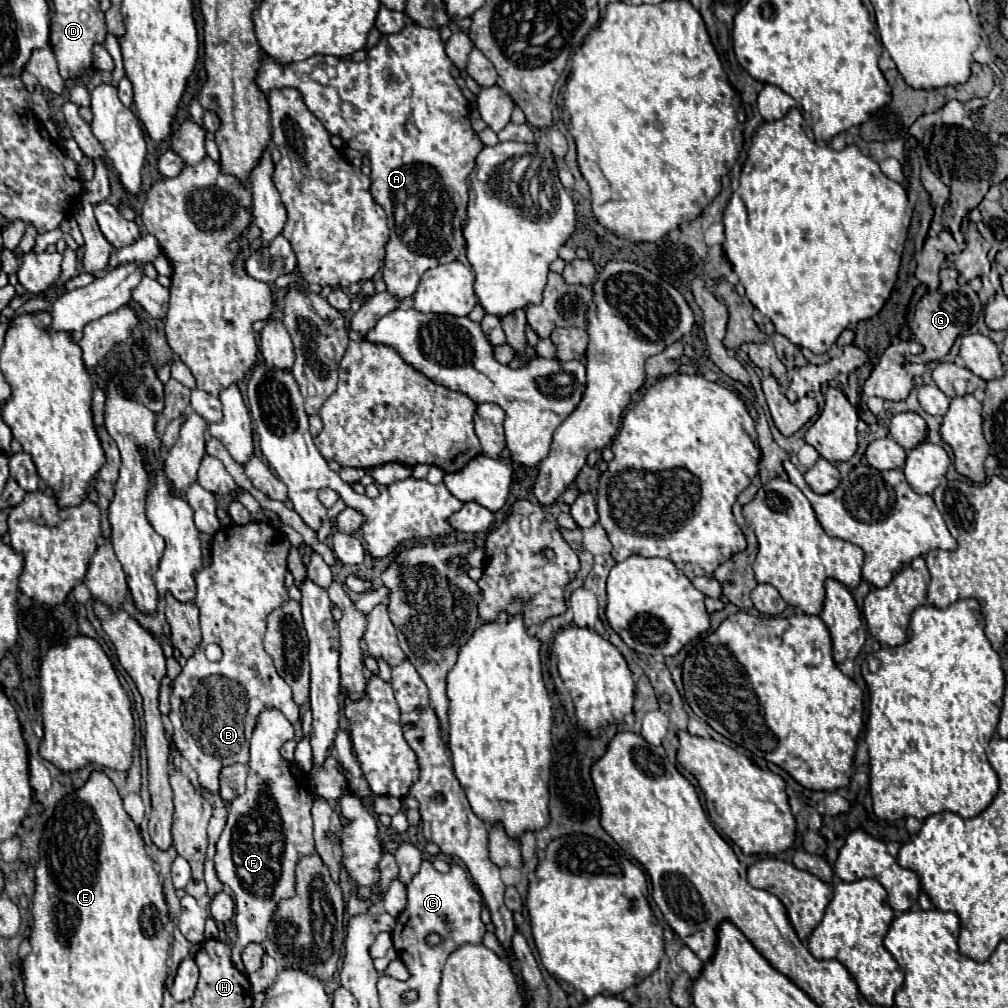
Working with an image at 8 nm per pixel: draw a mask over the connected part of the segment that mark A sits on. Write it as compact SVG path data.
M409 24L405 26L399 34L383 34L381 40L369 50L367 58L363 62L353 62L353 60L339 60L335 56L313 56L313 58L307 58L303 62L295 62L295 64L289 64L289 66L279 66L275 60L267 58L265 64L261 66L261 72L259 72L259 78L257 78L257 86L265 92L273 90L273 88L295 88L301 92L303 96L303 102L305 106L321 120L321 124L327 128L329 134L335 134L339 136L349 148L353 150L359 150L365 158L371 160L371 192L373 192L373 198L375 202L379 202L385 212L387 212L387 224L389 224L389 232L391 232L391 238L385 246L385 262L383 262L383 280L387 284L387 290L389 294L393 294L397 300L407 300L407 298L413 298L417 286L419 286L419 280L421 276L437 266L437 264L445 264L445 262L453 262L457 260L457 256L461 252L465 252L465 236L463 236L463 228L467 224L467 176L471 174L473 166L475 166L475 158L479 154L479 150L483 148L483 144L479 142L475 130L471 128L471 122L469 122L469 102L465 100L465 96L461 94L455 78L451 76L451 60L447 58L445 54L445 46L439 38L439 30L431 30L431 28L423 28L423 26L417 26L417 24Z

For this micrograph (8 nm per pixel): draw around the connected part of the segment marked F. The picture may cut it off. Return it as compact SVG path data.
M265 710L259 716L255 732L251 736L251 760L247 774L247 790L231 802L227 826L217 840L217 852L213 856L217 878L231 888L235 896L235 926L239 932L239 940L233 945L231 959L236 968L246 974L241 953L247 944L261 944L267 938L267 926L277 910L279 900L295 896L295 870L301 858L315 854L315 838L313 838L313 792L309 784L309 776L301 772L295 762L285 760L279 754L283 742L293 738L293 726L283 718L279 710Z

